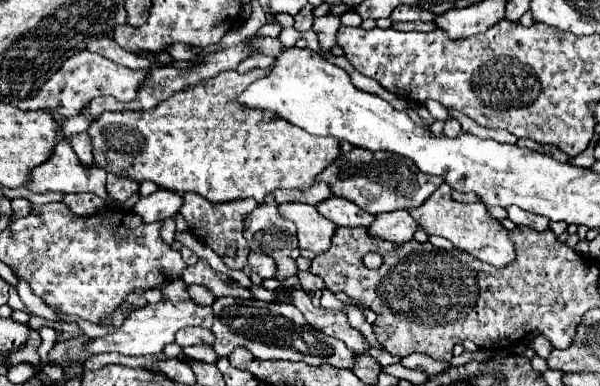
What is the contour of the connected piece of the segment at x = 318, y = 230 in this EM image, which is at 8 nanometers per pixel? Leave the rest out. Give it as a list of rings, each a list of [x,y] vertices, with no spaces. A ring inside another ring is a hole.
[[[283,203],[281,215],[291,219],[299,231],[299,247],[313,253],[325,253],[331,247],[331,237],[337,231],[337,225],[327,221],[313,205],[305,203]]]

